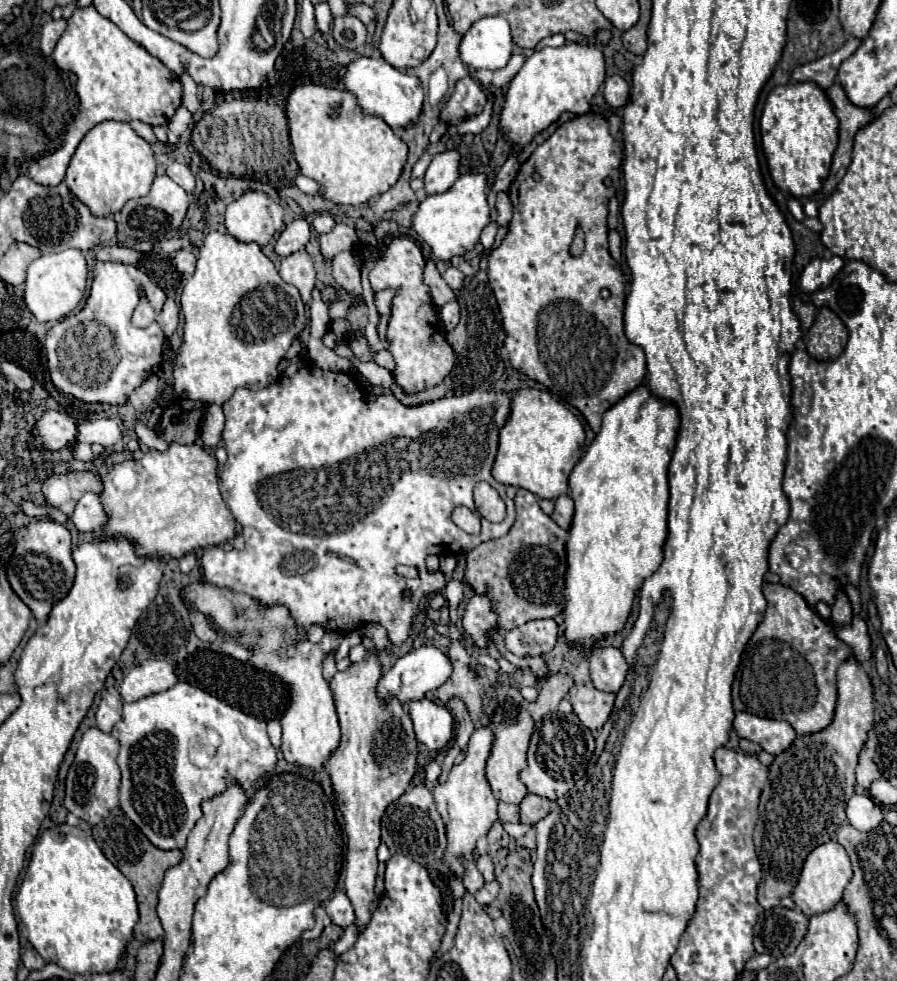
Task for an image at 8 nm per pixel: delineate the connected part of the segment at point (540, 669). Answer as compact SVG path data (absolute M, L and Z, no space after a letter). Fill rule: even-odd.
M514 656L512 658L514 660L514 664L516 666L530 666L532 670L536 670L540 676L546 676L546 664L544 664L544 660L538 656L538 658L518 658L518 656Z

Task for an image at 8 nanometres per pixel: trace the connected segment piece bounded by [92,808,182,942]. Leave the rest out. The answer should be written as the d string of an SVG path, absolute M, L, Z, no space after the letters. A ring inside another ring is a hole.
M114 808L110 812L110 816L102 822L92 826L92 836L96 840L96 844L102 848L104 856L132 882L136 898L138 898L138 912L140 912L140 920L134 926L134 938L140 942L148 942L162 938L164 930L160 926L160 920L156 916L156 902L158 902L158 890L164 878L164 872L170 866L180 864L182 860L182 852L180 850L158 850L142 832L140 828L122 812L122 808Z

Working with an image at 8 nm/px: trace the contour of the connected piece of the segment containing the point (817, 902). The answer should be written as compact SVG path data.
M828 840L826 844L820 844L818 848L814 848L814 852L810 852L810 856L806 856L806 864L802 866L798 884L794 886L792 900L794 900L796 908L800 908L808 918L812 914L826 912L836 902L842 900L842 892L844 892L846 884L850 882L850 878L852 878L852 866L850 866L850 858L848 858L846 850L836 840Z

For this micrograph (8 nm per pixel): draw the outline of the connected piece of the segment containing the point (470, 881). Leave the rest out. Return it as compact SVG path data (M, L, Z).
M468 862L468 864L466 864L464 886L466 886L466 890L472 892L472 894L476 894L476 892L484 886L484 878L482 878L482 874L476 870L476 864L474 864L474 862Z

